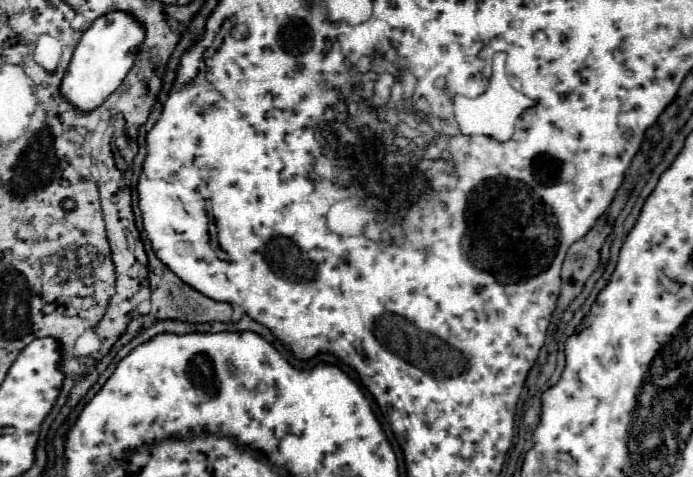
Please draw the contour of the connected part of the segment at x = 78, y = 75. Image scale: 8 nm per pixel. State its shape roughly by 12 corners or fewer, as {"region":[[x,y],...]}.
{"region":[[111,12],[83,32],[59,86],[81,112],[131,70],[145,30]]}

